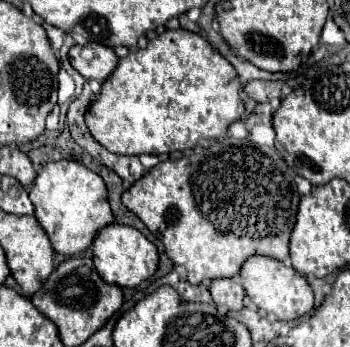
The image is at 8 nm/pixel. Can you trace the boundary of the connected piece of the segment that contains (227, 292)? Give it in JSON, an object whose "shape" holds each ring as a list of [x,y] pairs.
{"shape":[[[220,278],[212,280],[210,284],[210,294],[214,298],[214,304],[226,310],[242,310],[244,308],[244,288],[240,280],[236,278]]]}

